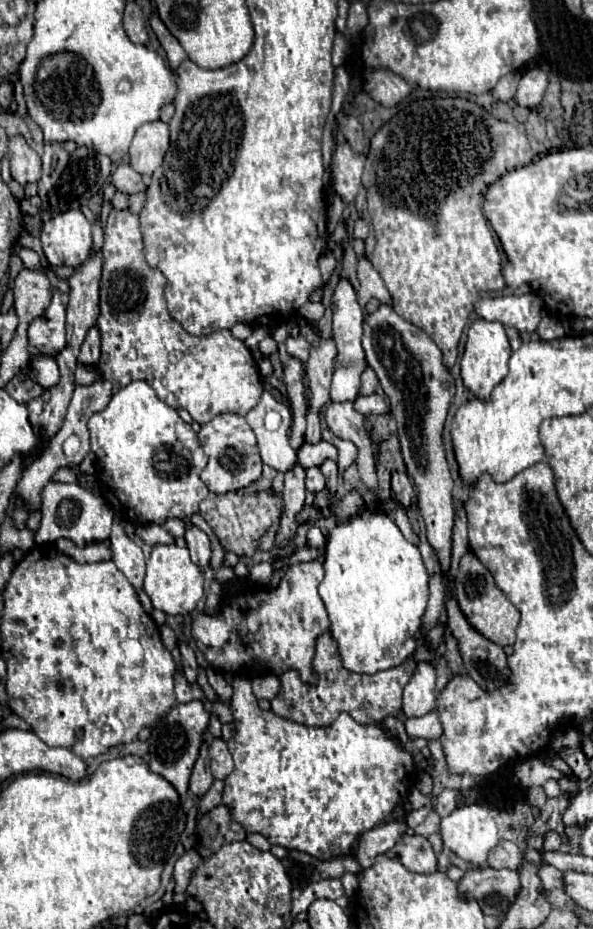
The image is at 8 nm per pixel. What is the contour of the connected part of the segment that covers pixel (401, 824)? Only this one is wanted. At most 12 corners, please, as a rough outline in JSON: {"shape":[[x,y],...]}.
{"shape":[[396,818],[360,838],[356,860],[370,868],[386,854],[408,826]]}

